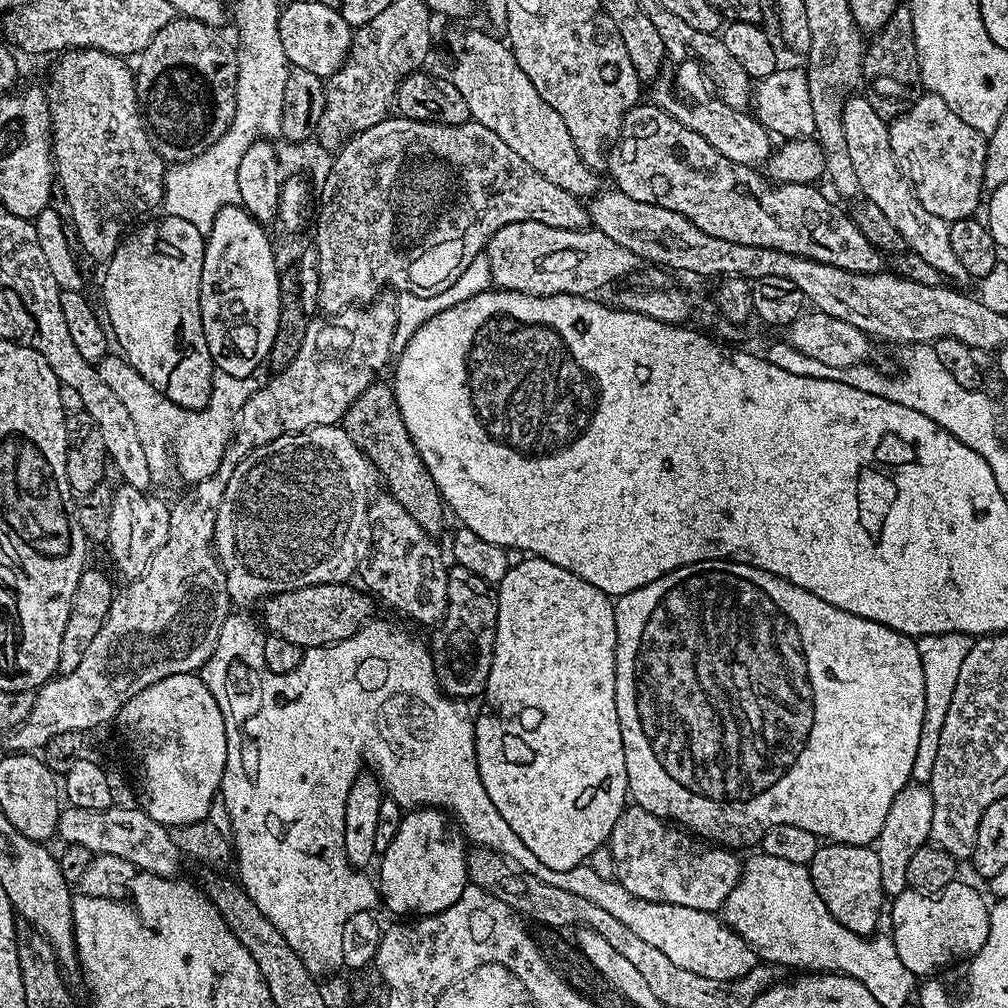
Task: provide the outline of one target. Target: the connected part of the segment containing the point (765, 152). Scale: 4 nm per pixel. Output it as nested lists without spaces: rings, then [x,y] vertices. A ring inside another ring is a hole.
[[[664,74],[657,77],[651,85],[651,88],[653,88],[650,98],[653,103],[667,110],[672,117],[682,122],[687,128],[691,128],[695,133],[702,134],[706,138],[706,142],[711,144],[721,142],[720,140],[732,140],[736,136],[734,159],[739,164],[760,166],[772,155],[774,151],[773,137],[767,128],[761,126],[760,121],[756,119],[755,115],[739,108],[731,108],[730,105],[723,102],[717,103],[718,106],[715,108],[714,105],[708,104],[709,101],[707,99],[696,99],[686,95],[678,97],[675,94],[671,77],[669,75],[668,77],[666,76]]]

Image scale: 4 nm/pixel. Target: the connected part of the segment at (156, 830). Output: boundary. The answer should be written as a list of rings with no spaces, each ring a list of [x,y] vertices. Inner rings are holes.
[[[68,806],[61,811],[60,821],[57,822],[57,833],[59,839],[64,839],[63,843],[65,845],[82,846],[97,856],[114,854],[114,858],[126,858],[126,862],[130,862],[136,869],[142,872],[169,878],[175,877],[179,873],[176,871],[180,868],[182,853],[174,846],[168,829],[164,825],[154,822],[154,818],[147,816],[144,809],[139,806],[133,806],[133,808],[113,806],[111,808],[103,808],[102,810],[86,810],[85,808]]]

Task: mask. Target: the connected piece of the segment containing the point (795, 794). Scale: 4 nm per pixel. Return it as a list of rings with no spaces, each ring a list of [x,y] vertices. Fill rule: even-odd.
[[[707,560],[697,564],[687,564],[630,594],[619,597],[614,607],[616,610],[616,709],[622,730],[622,746],[626,754],[628,795],[634,801],[635,807],[650,810],[650,814],[658,818],[667,820],[713,844],[733,850],[748,848],[751,844],[759,845],[761,838],[774,826],[802,826],[802,830],[810,830],[810,834],[814,834],[821,841],[834,844],[871,845],[879,838],[882,834],[882,822],[886,822],[886,814],[890,814],[890,806],[894,798],[912,780],[914,758],[918,754],[918,738],[922,738],[922,718],[926,714],[926,682],[922,678],[922,658],[918,654],[918,646],[913,637],[903,636],[901,632],[890,630],[878,622],[858,618],[846,610],[838,610],[838,606],[830,606],[830,602],[822,602],[822,598],[794,586],[789,580],[783,580],[749,564],[735,564],[733,560]]]

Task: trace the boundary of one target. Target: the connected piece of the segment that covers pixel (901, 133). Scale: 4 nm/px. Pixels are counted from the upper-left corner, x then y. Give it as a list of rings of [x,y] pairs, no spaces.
[[[931,94],[921,95],[920,99],[912,103],[912,107],[902,115],[895,117],[888,124],[890,136],[890,150],[896,159],[896,165],[900,167],[900,173],[907,178],[916,193],[918,202],[922,202],[924,209],[938,218],[947,220],[967,220],[973,215],[976,207],[981,207],[980,192],[985,191],[984,167],[986,166],[986,154],[988,142],[985,136],[974,126],[966,126],[954,110],[942,98]]]

